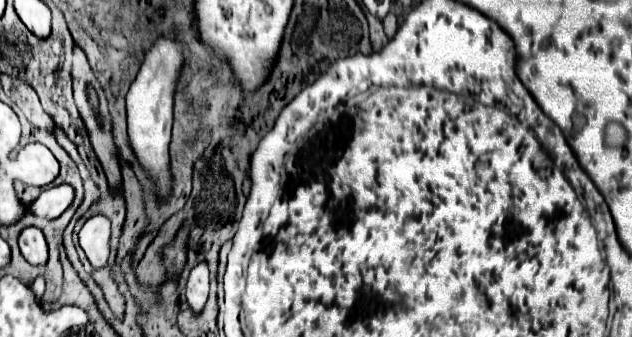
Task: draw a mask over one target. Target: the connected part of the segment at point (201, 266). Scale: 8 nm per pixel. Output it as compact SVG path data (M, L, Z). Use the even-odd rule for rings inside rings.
M199 262L191 270L187 286L185 286L187 302L195 314L199 314L203 310L203 306L207 302L207 294L209 294L209 268L207 268L207 262Z

